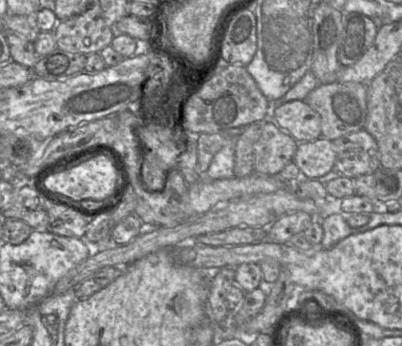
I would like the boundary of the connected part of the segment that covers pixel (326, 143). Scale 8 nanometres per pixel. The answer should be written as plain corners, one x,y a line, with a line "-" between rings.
324,137
298,144
293,161
302,176
310,179
327,179
334,172
336,152
333,142

